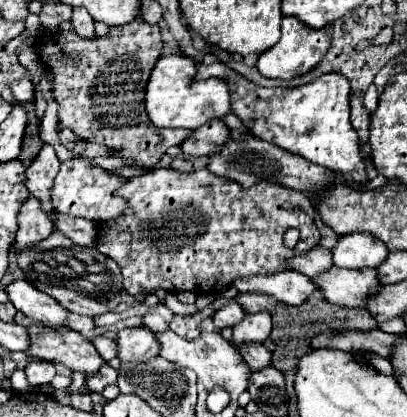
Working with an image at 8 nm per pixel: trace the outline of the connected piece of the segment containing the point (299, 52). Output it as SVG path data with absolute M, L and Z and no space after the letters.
M283 16L281 38L267 52L259 54L257 70L267 78L285 78L285 80L297 76L297 74L305 74L321 60L321 56L327 52L329 44L331 44L331 38L325 28L315 30L315 28L299 22L299 18L295 18L295 16Z

